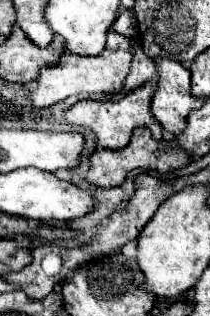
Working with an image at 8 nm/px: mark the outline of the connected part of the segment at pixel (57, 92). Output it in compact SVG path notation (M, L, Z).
M118 35L118 49L104 49L100 55L96 57L80 57L80 55L70 55L64 53L58 65L54 67L44 67L38 73L36 79L36 87L30 89L28 99L32 101L32 107L36 109L44 109L50 107L58 101L64 101L72 95L88 95L88 97L100 97L100 95L114 95L122 89L122 81L128 73L130 61L132 61L132 53L130 53L130 45L128 39Z

